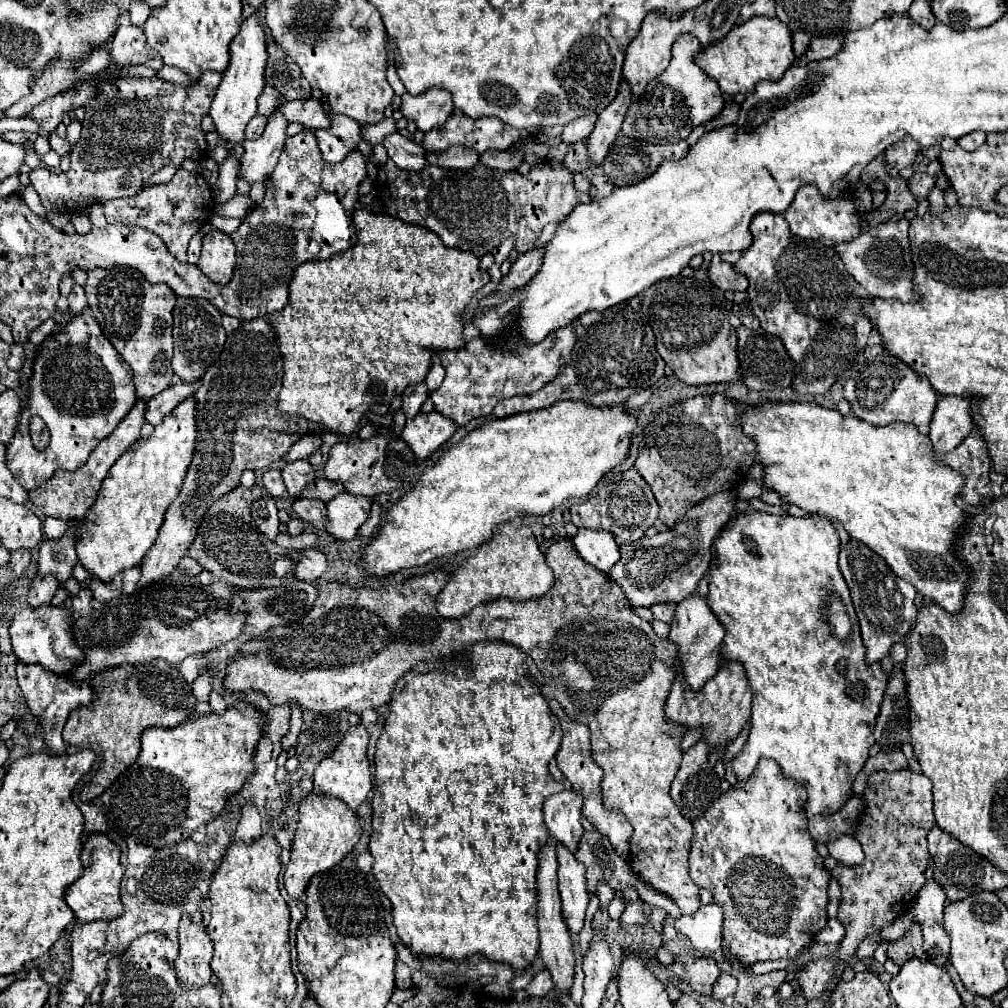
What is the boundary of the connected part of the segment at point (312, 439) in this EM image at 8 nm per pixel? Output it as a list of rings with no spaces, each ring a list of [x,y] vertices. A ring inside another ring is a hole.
[[[313,433],[303,435],[303,437],[287,451],[285,461],[289,463],[289,461],[297,461],[297,459],[307,459],[313,451],[317,451],[317,449],[321,447],[321,443],[323,443],[323,439],[321,439],[321,437],[315,437]]]

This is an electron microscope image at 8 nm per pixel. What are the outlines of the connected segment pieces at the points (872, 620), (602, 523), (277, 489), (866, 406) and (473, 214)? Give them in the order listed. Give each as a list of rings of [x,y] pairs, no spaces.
[[[849,541],[841,547],[841,559],[839,559],[841,573],[849,585],[853,607],[861,625],[861,639],[865,643],[865,661],[869,665],[879,663],[895,643],[903,641],[909,633],[911,625],[917,619],[917,607],[913,603],[915,599],[915,587],[893,575],[889,565],[873,553],[869,547]]]
[[[631,467],[627,471],[613,469],[607,475],[601,477],[593,493],[587,497],[575,501],[571,505],[571,517],[573,523],[579,529],[603,529],[609,531],[619,545],[633,543],[643,537],[643,533],[655,523],[659,513],[657,501],[653,497],[653,491],[645,483],[645,479]]]
[[[265,469],[265,473],[263,473],[263,487],[273,497],[281,497],[285,493],[285,485],[283,485],[281,473],[277,469]]]
[[[883,353],[863,365],[863,369],[851,375],[843,385],[845,399],[849,401],[855,417],[871,425],[887,425],[891,421],[913,423],[915,427],[929,425],[937,403],[937,393],[933,391],[925,375],[917,375],[905,363]]]
[[[387,161],[385,165],[379,167],[377,195],[389,215],[401,219],[403,223],[427,227],[429,231],[439,235],[447,247],[459,247],[483,257],[485,253],[491,253],[497,247],[497,243],[501,243],[501,239],[507,239],[509,235],[513,235],[515,251],[523,255],[531,251],[535,239],[539,237],[541,229],[547,223],[563,221],[565,215],[569,215],[569,211],[577,205],[577,195],[575,195],[571,175],[559,169],[557,179],[551,179],[545,173],[545,165],[547,163],[533,165],[529,175],[523,177],[517,171],[507,171],[507,173],[493,171],[481,163],[475,165],[473,169],[455,169],[455,171],[449,169],[449,175],[447,175],[447,169],[435,167],[435,165],[425,165],[421,173],[415,173],[415,171],[399,169],[393,161]]]

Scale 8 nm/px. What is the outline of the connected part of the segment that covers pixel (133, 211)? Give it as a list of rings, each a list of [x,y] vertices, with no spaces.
[[[177,169],[171,181],[143,189],[141,193],[127,199],[111,199],[103,203],[107,223],[113,225],[135,225],[143,227],[155,235],[159,235],[167,247],[167,251],[179,259],[187,261],[187,247],[191,237],[205,225],[215,207],[213,193],[207,181],[199,173],[191,173],[185,169]]]

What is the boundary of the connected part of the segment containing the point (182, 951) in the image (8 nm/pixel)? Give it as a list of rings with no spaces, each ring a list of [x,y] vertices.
[[[183,915],[179,921],[179,957],[175,959],[177,977],[183,989],[199,989],[209,983],[211,953],[213,943],[203,923],[195,923],[189,915]]]

